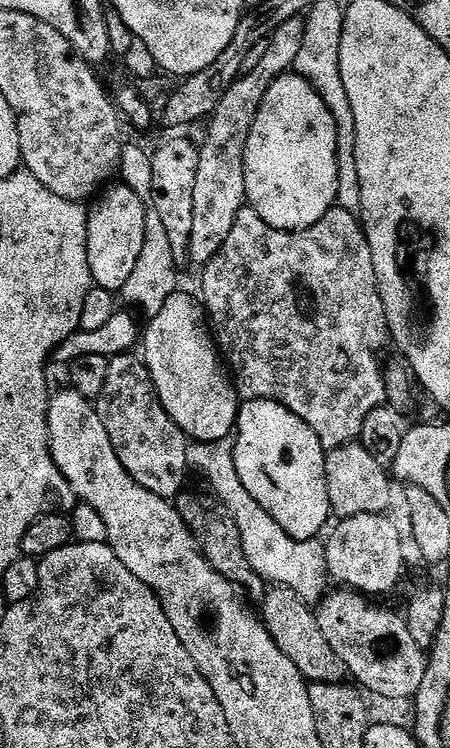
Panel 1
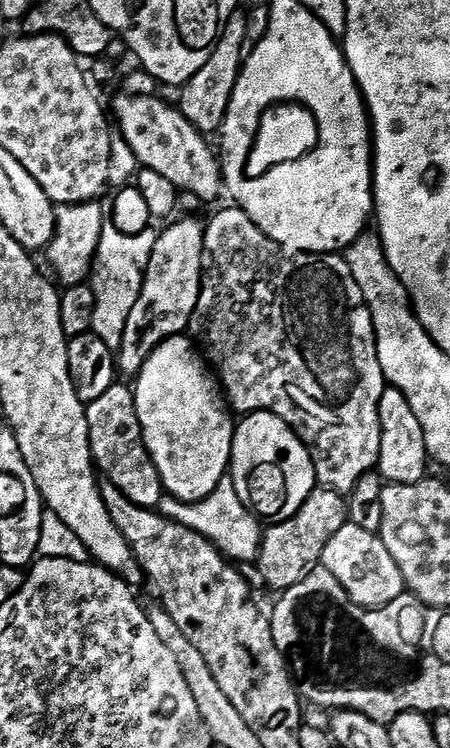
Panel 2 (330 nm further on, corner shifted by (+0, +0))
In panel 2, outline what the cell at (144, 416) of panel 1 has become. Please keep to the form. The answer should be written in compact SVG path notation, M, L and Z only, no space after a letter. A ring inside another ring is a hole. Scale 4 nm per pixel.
M123 382L112 384L106 394L87 404L86 411L92 459L103 479L114 482L114 486L118 486L118 490L122 490L130 502L143 508L159 509L166 495L164 483L144 445L135 391L129 385L127 388Z

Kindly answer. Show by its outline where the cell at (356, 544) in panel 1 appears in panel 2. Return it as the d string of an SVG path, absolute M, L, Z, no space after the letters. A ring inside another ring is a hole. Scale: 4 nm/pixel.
M352 523L344 524L342 530L326 542L322 567L334 574L342 590L346 590L349 601L359 608L385 608L394 602L394 598L406 592L402 572L398 570L390 550L386 550L380 535L362 530Z

